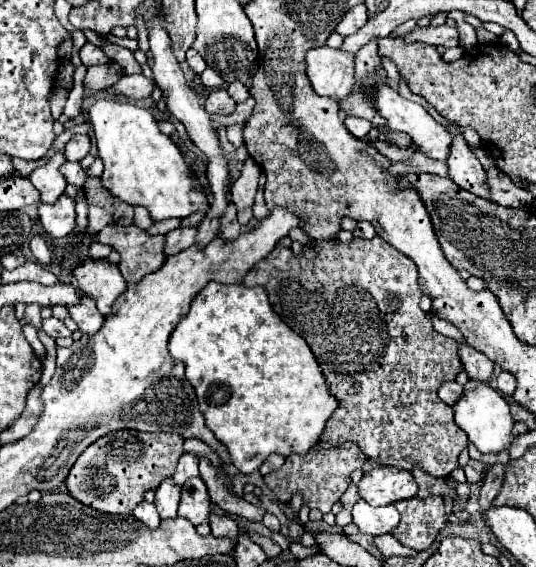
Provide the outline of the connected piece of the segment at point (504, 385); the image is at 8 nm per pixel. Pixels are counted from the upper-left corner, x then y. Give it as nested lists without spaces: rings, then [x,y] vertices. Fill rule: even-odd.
[[[502,372],[498,376],[498,390],[510,396],[514,392],[514,388],[516,388],[516,378],[510,372]]]

